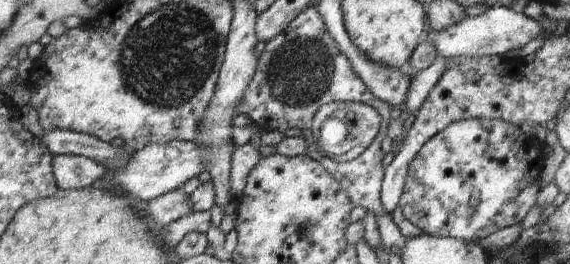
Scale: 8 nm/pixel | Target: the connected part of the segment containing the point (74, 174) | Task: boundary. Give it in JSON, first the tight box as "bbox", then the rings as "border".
{"bbox":[52,154,107,190],"border":[[[54,154],[52,168],[59,190],[91,187],[106,175],[107,169],[87,156]]]}

